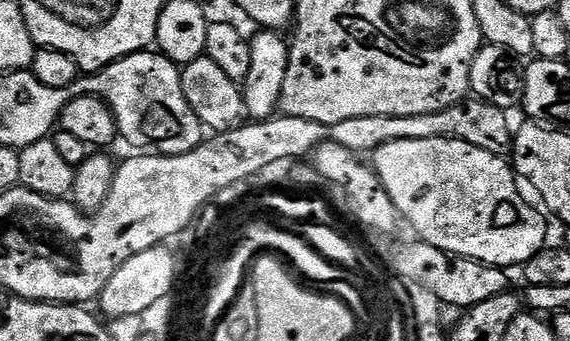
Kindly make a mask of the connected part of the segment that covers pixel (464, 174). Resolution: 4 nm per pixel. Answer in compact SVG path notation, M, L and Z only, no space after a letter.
M449 137L386 142L375 149L374 158L374 172L393 201L397 213L401 218L408 217L416 232L413 234L427 245L438 247L453 257L465 257L501 267L523 267L545 248L547 241L544 240L548 237L545 214L539 208L536 210L520 194L518 178L505 158Z

